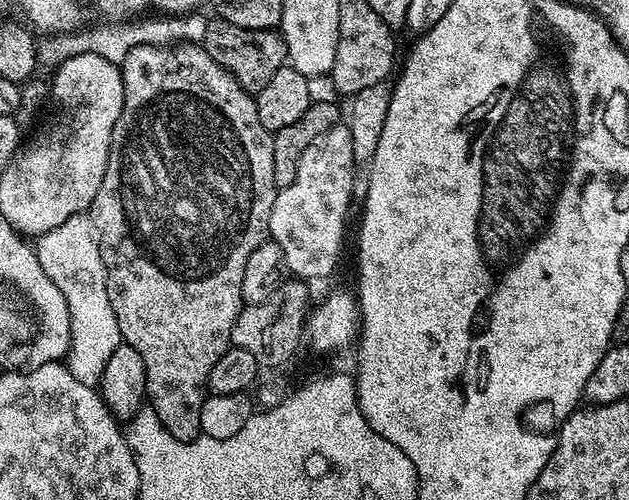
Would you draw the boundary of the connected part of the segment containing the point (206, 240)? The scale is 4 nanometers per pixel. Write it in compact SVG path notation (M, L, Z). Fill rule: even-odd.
M179 44L170 46L140 46L131 48L127 53L124 62L122 63L122 73L124 75L124 114L144 113L146 117L153 118L156 122L151 122L150 119L144 118L140 122L140 126L121 125L118 130L119 137L124 138L141 138L142 141L148 142L160 130L160 147L157 150L123 150L120 144L113 145L110 156L108 157L108 167L106 168L106 176L102 180L102 188L98 188L98 196L94 196L90 217L96 235L98 236L98 244L102 252L102 260L104 261L104 271L106 272L106 292L110 296L110 308L114 308L114 316L118 320L118 328L122 342L142 356L145 361L145 376L147 378L147 397L150 399L151 409L155 410L158 420L162 420L162 424L166 428L166 432L170 432L170 436L174 436L180 442L193 442L194 439L201 437L199 426L199 410L206 397L205 387L208 385L208 377L210 376L210 368L214 368L214 364L218 364L218 356L222 356L232 345L232 329L238 320L240 311L245 305L244 297L242 296L242 276L246 272L246 260L250 260L250 252L254 252L254 248L258 248L258 244L262 244L268 237L268 225L270 224L270 212L274 208L274 200L276 199L278 189L275 186L275 162L274 162L274 138L273 131L266 129L262 124L262 120L258 120L258 108L253 95L245 92L238 84L238 80L226 68L222 68L222 64L218 64L218 60L214 60L214 56L210 56L200 44Z

